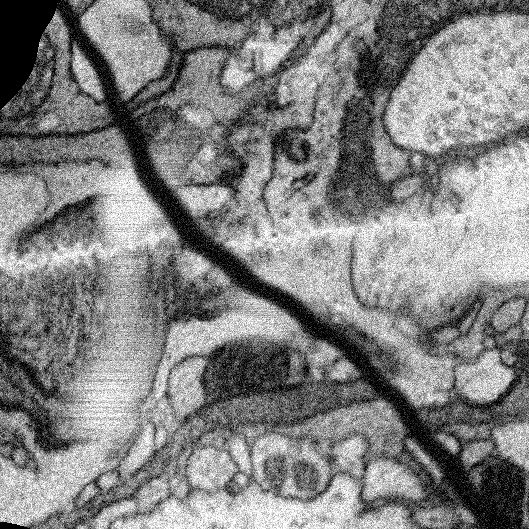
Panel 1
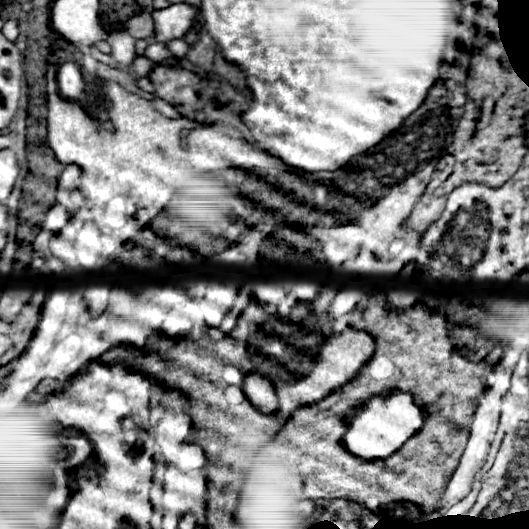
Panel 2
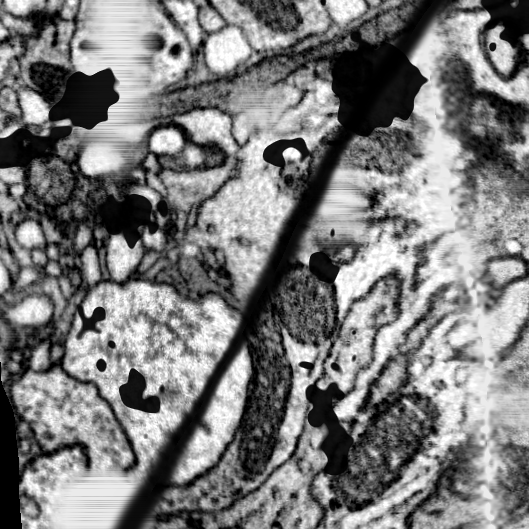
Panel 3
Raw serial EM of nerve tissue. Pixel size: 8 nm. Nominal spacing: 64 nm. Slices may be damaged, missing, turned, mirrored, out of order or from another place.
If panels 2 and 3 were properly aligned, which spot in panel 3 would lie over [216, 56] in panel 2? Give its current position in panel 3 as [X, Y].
[158, 282]

